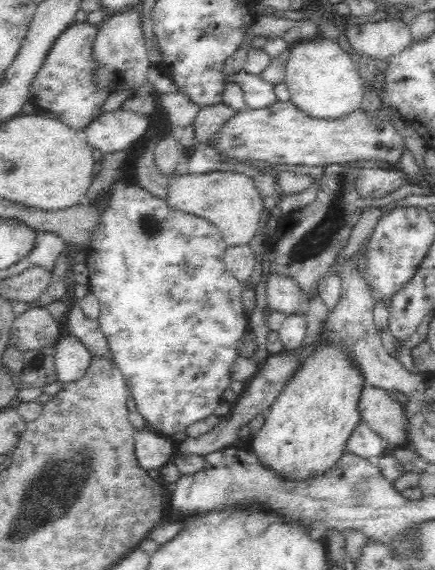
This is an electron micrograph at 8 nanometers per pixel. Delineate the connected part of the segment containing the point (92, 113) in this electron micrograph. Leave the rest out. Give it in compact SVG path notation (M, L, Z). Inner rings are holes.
M86 22L73 23L62 31L49 49L41 69L35 74L33 85L29 88L30 102L43 110L51 111L57 120L69 128L84 134L83 129L97 119L103 111L103 105L111 93L101 89L92 81L98 70L92 58L93 44L98 25Z

